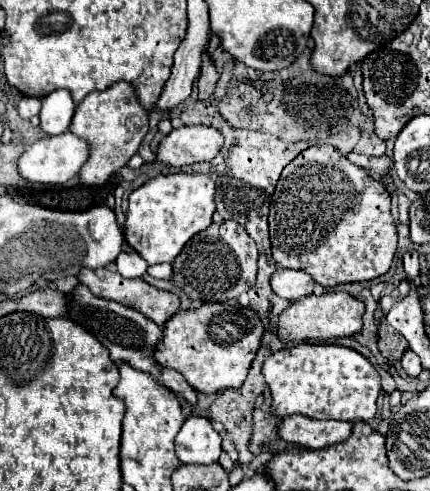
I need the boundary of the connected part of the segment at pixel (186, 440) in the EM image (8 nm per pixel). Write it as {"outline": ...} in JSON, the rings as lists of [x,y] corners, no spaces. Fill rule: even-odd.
{"outline":[[[190,415],[176,435],[176,455],[182,463],[214,463],[222,453],[222,437],[204,415]]]}

